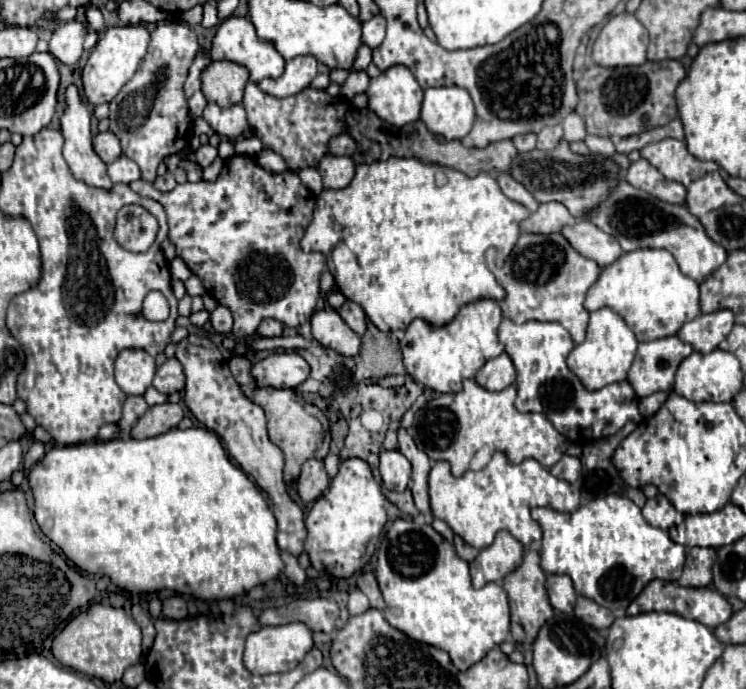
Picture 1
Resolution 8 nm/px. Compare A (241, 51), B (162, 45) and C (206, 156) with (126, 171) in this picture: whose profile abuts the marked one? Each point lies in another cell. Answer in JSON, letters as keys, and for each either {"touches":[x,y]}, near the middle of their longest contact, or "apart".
{"A":"apart","B":{"touches":[135,162]},"C":"apart"}

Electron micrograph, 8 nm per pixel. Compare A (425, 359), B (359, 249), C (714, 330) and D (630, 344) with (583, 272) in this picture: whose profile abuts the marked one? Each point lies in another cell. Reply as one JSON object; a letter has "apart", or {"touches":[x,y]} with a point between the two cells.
{"A":{"touches":[501,310]},"B":{"touches":[502,266]},"C":"apart","D":{"touches":[585,331]}}

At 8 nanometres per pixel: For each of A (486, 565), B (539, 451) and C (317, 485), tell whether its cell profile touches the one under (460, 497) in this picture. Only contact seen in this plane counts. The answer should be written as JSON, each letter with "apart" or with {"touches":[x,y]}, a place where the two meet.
{"A":{"touches":[511,534]},"B":{"touches":[522,460]},"C":"apart"}

